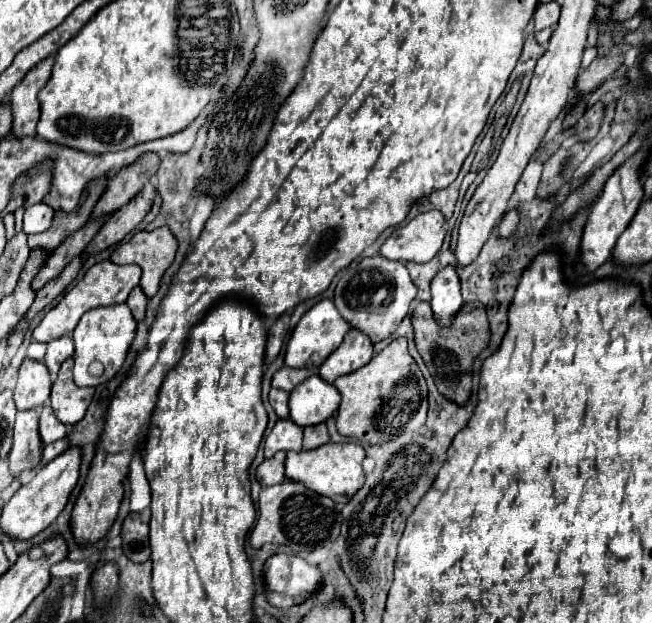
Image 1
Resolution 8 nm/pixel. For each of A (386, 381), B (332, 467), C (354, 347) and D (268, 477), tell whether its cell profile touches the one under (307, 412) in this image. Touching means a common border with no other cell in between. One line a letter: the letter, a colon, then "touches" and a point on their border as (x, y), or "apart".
A: touches (340, 397)
B: apart
C: touches (324, 378)
D: apart

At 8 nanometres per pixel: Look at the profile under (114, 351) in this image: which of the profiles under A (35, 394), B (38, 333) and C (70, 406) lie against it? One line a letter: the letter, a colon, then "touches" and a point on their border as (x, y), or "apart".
A: apart
B: touches (93, 308)
C: touches (74, 379)

